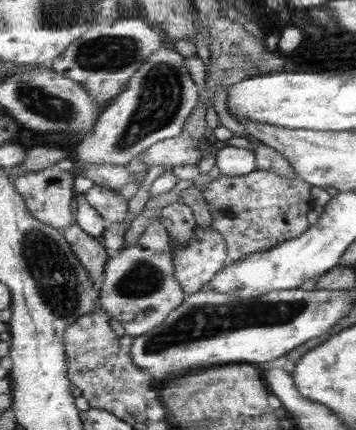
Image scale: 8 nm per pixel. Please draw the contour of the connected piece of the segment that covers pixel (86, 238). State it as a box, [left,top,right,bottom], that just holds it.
[64,220,110,281]

